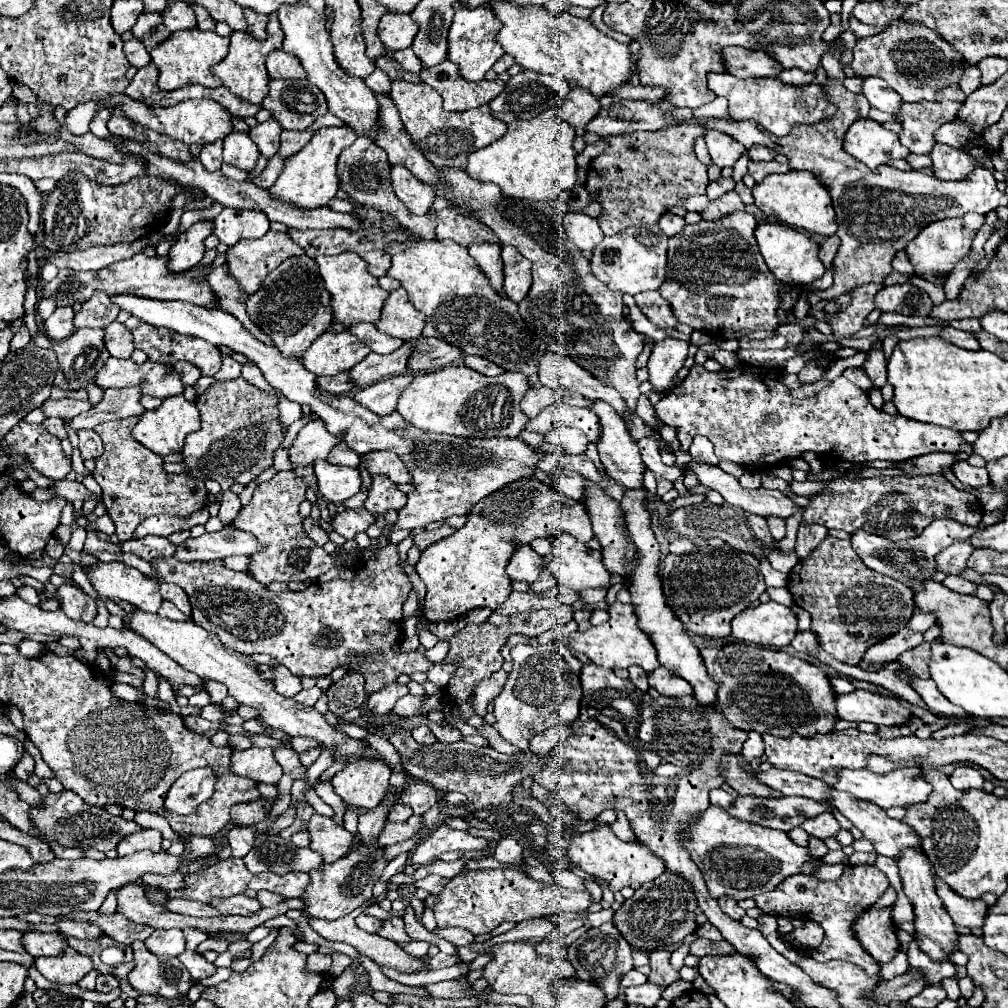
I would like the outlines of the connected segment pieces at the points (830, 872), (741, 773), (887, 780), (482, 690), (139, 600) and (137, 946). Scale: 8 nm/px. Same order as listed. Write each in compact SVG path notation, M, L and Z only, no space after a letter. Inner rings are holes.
M834 864L834 866L820 866L818 870L814 870L814 876L820 880L836 880L846 864Z
M728 754L722 758L722 764L720 764L720 772L724 774L726 782L740 794L740 796L762 796L762 798L778 798L782 796L780 792L760 784L752 772L748 770L742 770L738 766L738 760L742 760L744 756L742 754Z
M900 768L900 770L892 770L886 774L874 774L870 770L842 770L838 774L838 782L832 786L834 790L844 790L860 800L878 804L880 808L890 808L890 806L902 806L908 808L912 804L920 804L924 800L928 800L932 786L924 780L922 770L920 768Z
M498 670L488 680L482 680L476 686L476 692L472 696L472 704L474 704L474 710L476 710L477 715L484 716L486 714L486 706L502 692L506 678L508 678L508 672L506 670Z
M122 562L96 564L88 572L88 578L100 596L126 600L144 612L156 614L162 604L160 582Z
M134 942L136 968L128 974L128 982L142 994L176 1000L186 996L190 990L190 974L178 958L152 956L144 942Z

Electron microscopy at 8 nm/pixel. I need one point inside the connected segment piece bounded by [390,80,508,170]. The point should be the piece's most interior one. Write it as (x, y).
(446, 138)

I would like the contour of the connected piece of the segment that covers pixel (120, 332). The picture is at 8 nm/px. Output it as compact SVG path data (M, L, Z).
M112 322L106 328L106 348L110 352L110 356L116 358L130 358L132 350L134 350L134 340L132 340L132 332L128 332L128 328L124 324Z

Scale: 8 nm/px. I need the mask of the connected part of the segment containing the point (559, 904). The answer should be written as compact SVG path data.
M500 868L478 870L454 876L442 894L434 898L434 918L438 928L460 926L472 934L488 934L502 922L522 922L528 918L549 918L562 912L582 912L592 904L590 892L566 890L566 898L558 894L558 886L532 880L524 872Z

